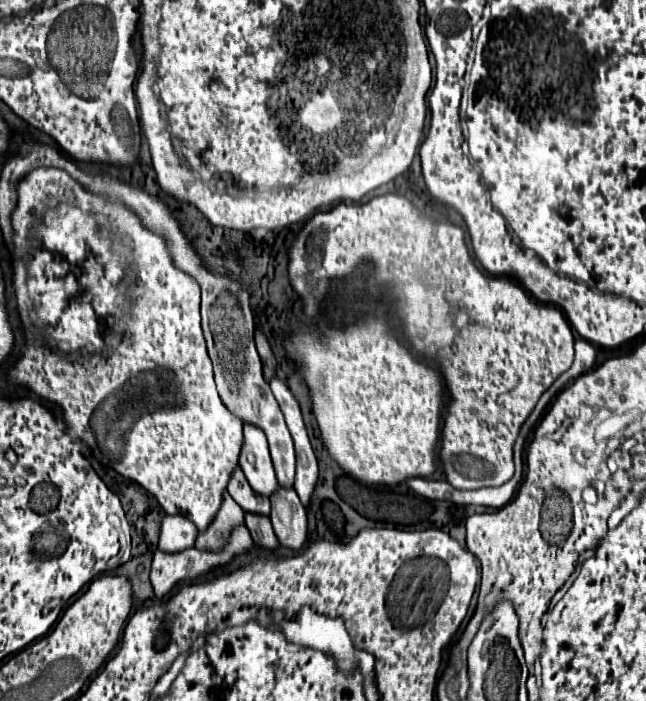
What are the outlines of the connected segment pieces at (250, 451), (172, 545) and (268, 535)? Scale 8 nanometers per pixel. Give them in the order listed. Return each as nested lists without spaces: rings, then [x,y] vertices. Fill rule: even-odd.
[[[244,424],[244,444],[240,450],[240,468],[246,474],[250,486],[264,496],[270,496],[278,488],[278,480],[272,468],[268,442],[262,430],[254,424]]]
[[[166,514],[160,522],[160,542],[158,548],[164,552],[180,552],[194,546],[196,526],[188,518]]]
[[[246,514],[244,516],[244,524],[252,534],[252,540],[256,544],[260,544],[262,548],[276,548],[278,540],[274,536],[272,524],[268,516],[258,516],[258,514]]]

